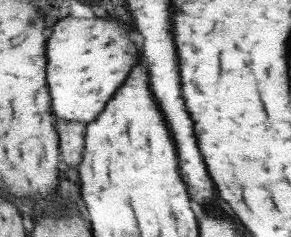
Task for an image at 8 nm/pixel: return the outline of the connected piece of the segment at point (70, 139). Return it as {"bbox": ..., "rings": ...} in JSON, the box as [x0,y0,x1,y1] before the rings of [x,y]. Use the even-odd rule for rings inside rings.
{"bbox":[56,118,88,169],"rings":[[[56,118],[56,124],[60,136],[61,158],[69,168],[77,169],[84,162],[88,123]]]}

